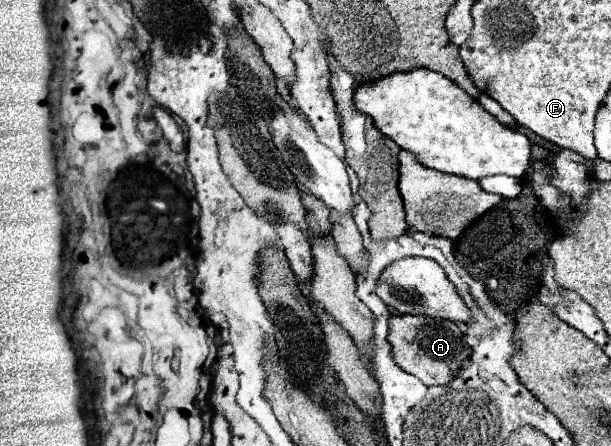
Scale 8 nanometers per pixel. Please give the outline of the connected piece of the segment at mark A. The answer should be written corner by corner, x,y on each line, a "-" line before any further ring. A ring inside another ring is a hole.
393,314
389,320
389,342
397,364
423,380
427,386
445,386
453,380
453,374
461,370
461,364
469,360
469,344
463,340
463,332
455,322
435,320
427,316

